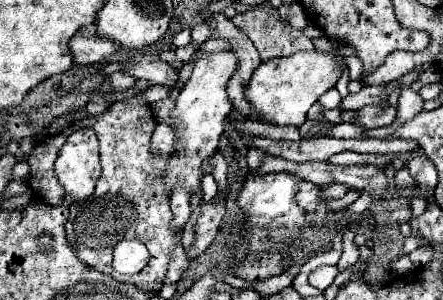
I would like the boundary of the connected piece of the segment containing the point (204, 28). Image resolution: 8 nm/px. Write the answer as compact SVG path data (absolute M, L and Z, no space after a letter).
M201 21L199 25L193 27L193 41L197 43L205 43L207 39L211 39L211 35L213 35L213 27L209 21Z

